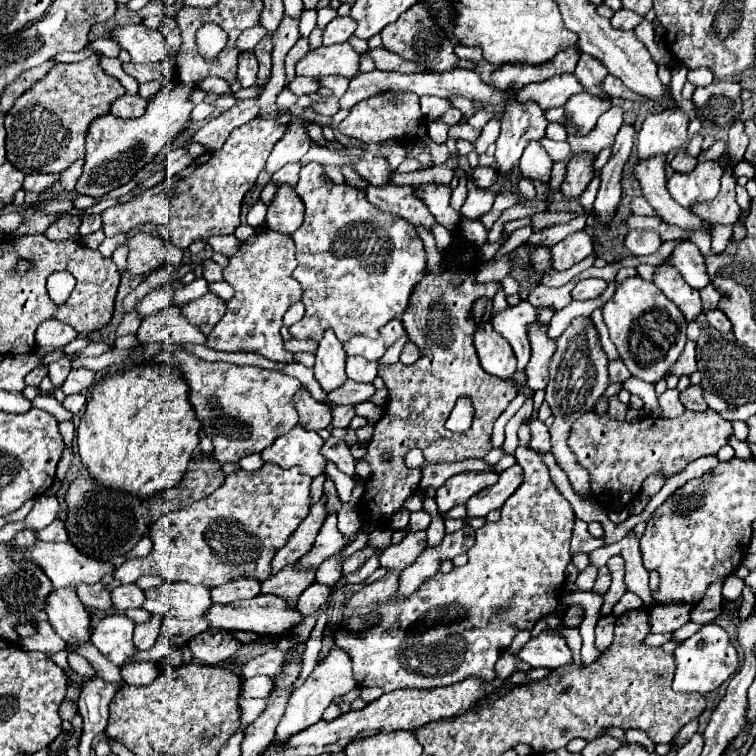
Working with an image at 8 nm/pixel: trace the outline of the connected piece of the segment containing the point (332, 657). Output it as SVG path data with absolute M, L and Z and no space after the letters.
M336 633L332 637L332 647L330 647L330 653L328 657L314 667L314 671L310 673L310 677L306 679L306 683L296 689L292 693L292 697L288 699L288 707L286 707L286 713L280 721L280 725L276 727L276 739L280 741L286 741L288 737L292 737L294 733L300 733L302 729L318 723L322 719L322 713L328 709L328 705L336 699L336 697L342 697L346 695L348 691L356 689L356 683L354 683L354 675L352 675L352 661L350 661L350 655L344 651L344 649L338 649L338 643L336 643Z

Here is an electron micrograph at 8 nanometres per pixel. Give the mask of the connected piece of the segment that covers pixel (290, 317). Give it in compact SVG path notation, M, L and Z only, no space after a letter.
M294 303L294 305L286 311L286 315L284 315L284 325L290 327L290 325L298 323L302 317L304 317L304 305L302 305L302 303Z

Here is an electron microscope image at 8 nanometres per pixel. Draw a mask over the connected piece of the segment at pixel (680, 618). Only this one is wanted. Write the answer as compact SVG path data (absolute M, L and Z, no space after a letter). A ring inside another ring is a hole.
M672 601L672 603L664 603L664 605L654 605L648 611L648 625L650 625L650 633L670 633L678 627L682 627L690 617L690 603L682 603L682 601Z

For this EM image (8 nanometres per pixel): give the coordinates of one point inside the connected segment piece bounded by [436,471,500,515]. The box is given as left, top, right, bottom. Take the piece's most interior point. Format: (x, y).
(457, 490)

